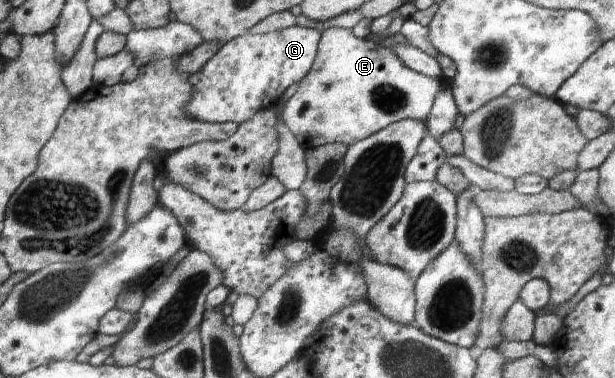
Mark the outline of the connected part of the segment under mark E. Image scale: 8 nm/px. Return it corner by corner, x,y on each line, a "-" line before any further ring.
334,26
321,32
316,62
300,83
296,93
282,103
280,120
281,124
294,134
296,142
303,149
334,143
352,146
399,120
426,122
442,90
442,80
416,72
392,49
354,36
351,29

